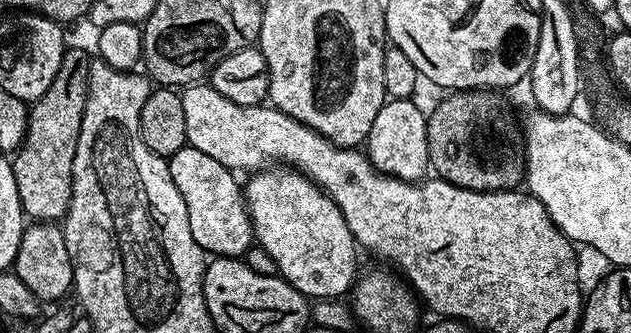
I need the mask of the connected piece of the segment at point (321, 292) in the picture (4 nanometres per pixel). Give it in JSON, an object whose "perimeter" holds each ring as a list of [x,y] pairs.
{"perimeter":[[[268,166],[256,171],[248,180],[251,181],[245,184],[245,199],[247,213],[251,216],[251,231],[258,247],[265,249],[273,262],[277,262],[279,275],[288,280],[302,296],[316,301],[346,297],[357,279],[357,245],[341,210],[331,197],[311,177],[290,166]]]}

